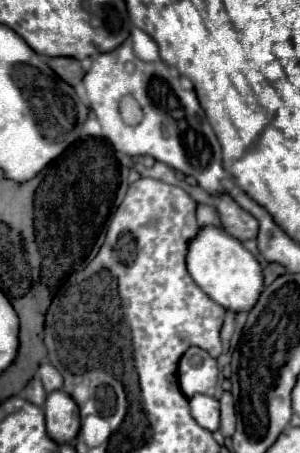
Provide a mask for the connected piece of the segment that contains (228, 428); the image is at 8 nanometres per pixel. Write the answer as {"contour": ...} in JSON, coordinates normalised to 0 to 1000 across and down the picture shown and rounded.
{"contour":[[[763,863],[743,868],[737,885],[737,943],[730,951],[743,956],[743,965],[770,965],[783,951],[783,903],[777,903],[777,876]]]}

